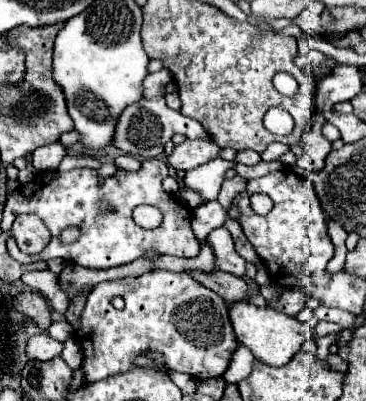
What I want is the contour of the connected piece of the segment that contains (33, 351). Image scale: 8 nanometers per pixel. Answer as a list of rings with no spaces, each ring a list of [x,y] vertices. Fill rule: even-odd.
[[[40,333],[40,335],[30,337],[28,347],[26,347],[26,355],[28,355],[28,359],[50,361],[62,353],[62,347],[64,345],[56,339],[52,339],[48,333]]]

